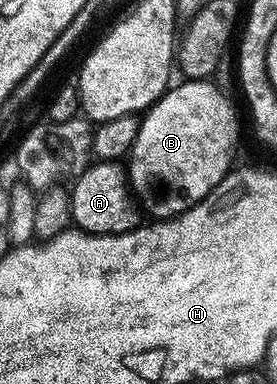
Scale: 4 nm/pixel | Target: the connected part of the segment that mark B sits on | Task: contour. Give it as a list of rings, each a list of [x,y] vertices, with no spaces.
[[[185,79],[183,83],[177,88],[176,85],[169,87],[168,91],[143,113],[132,143],[130,159],[126,164],[130,186],[143,211],[153,212],[153,217],[156,218],[181,216],[186,209],[193,208],[200,200],[205,200],[224,181],[224,177],[233,171],[232,155],[235,154],[236,143],[240,140],[240,124],[236,121],[236,112],[232,109],[231,102],[212,82]]]

